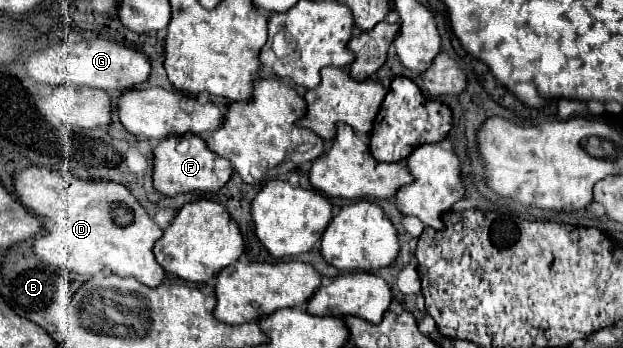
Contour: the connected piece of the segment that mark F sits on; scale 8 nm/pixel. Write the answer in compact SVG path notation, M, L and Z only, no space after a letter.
M196 135L184 137L168 137L160 141L154 149L154 187L164 195L192 193L192 191L218 191L232 177L230 161L218 157L208 149L206 141Z

